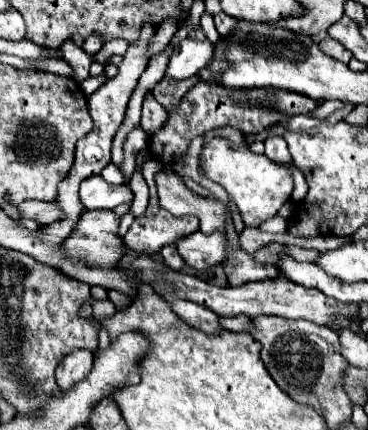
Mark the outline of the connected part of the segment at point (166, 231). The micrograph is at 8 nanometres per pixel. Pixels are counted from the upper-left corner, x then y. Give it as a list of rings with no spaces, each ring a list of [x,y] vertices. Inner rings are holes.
[[[148,159],[148,161],[144,163],[144,169],[142,169],[142,171],[144,171],[144,179],[146,179],[146,183],[148,183],[148,187],[150,187],[150,203],[148,203],[146,213],[144,213],[142,217],[136,217],[136,219],[134,219],[130,231],[128,231],[126,237],[124,237],[126,247],[130,247],[130,249],[136,251],[136,253],[154,255],[154,253],[158,253],[158,251],[162,249],[162,245],[174,243],[178,237],[198,231],[198,219],[196,219],[196,217],[174,217],[174,215],[166,213],[166,209],[162,209],[162,205],[158,203],[158,193],[156,193],[154,175],[160,171],[160,167],[162,167],[162,165],[160,165],[158,161]]]

